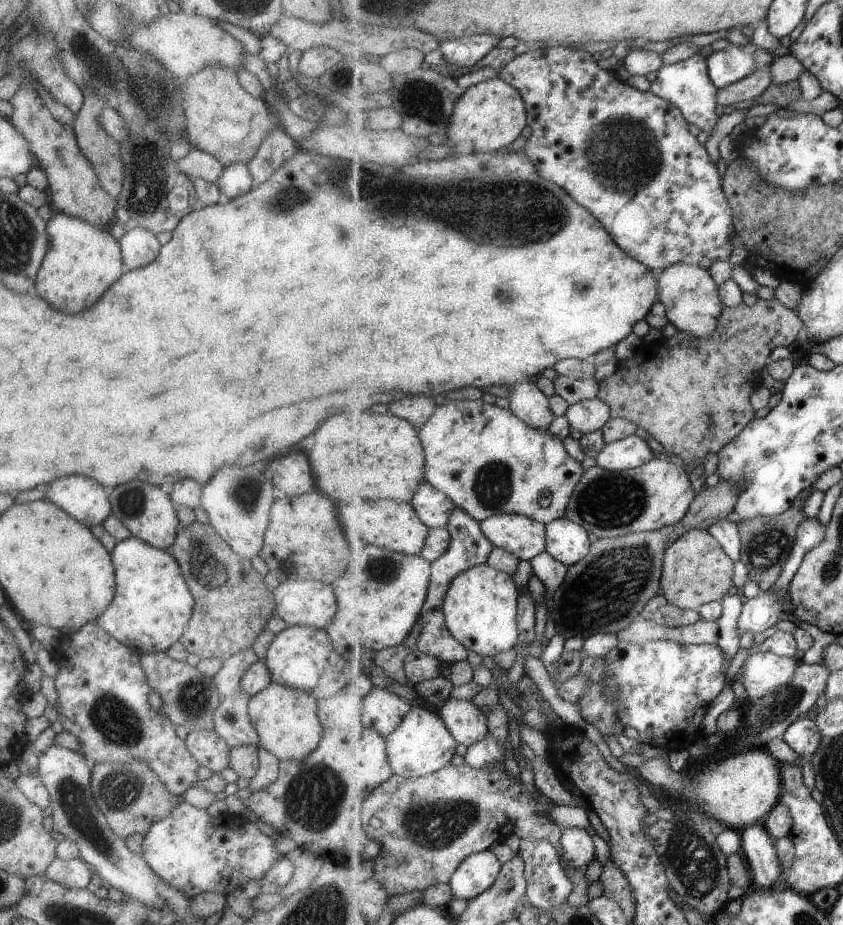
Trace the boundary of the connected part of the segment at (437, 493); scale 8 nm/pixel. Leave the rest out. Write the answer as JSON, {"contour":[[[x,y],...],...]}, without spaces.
{"contour":[[[428,480],[416,490],[411,503],[428,527],[438,529],[447,528],[451,515],[457,508],[447,494],[435,488]]]}

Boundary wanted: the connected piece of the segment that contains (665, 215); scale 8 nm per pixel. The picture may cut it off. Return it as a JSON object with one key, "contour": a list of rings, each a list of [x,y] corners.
{"contour":[[[548,44],[545,48],[535,49],[527,53],[523,53],[522,55],[517,55],[510,63],[507,63],[504,66],[499,73],[499,78],[505,80],[505,82],[511,83],[515,88],[518,88],[524,98],[524,101],[526,102],[528,126],[532,129],[532,134],[526,141],[524,141],[522,147],[525,148],[528,157],[534,162],[534,165],[538,168],[538,171],[542,177],[557,183],[559,186],[562,186],[579,204],[587,207],[604,224],[606,229],[612,233],[615,242],[618,243],[618,245],[622,247],[628,255],[631,255],[634,259],[639,259],[643,264],[646,264],[648,267],[651,267],[653,270],[657,270],[658,272],[661,272],[677,263],[697,265],[709,270],[714,265],[714,262],[728,261],[729,258],[731,258],[731,254],[733,254],[733,239],[734,237],[737,237],[737,234],[734,223],[734,210],[732,209],[731,203],[728,201],[727,195],[725,194],[723,178],[719,176],[719,170],[717,170],[716,163],[711,161],[711,154],[707,152],[705,145],[701,144],[701,142],[697,140],[696,136],[691,134],[691,128],[689,128],[690,122],[686,119],[683,111],[678,106],[675,106],[674,103],[670,103],[667,99],[657,96],[651,90],[641,91],[637,90],[637,88],[633,88],[633,86],[629,86],[629,84],[625,81],[625,77],[623,77],[622,74],[616,69],[604,70],[601,66],[599,66],[599,64],[597,64],[597,62],[595,62],[595,58],[593,58],[588,51],[585,51],[582,48],[577,50],[577,48],[569,45],[555,46]]]}

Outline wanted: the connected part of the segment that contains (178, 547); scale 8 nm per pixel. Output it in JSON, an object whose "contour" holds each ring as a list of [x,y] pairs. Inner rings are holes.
{"contour":[[[198,521],[179,528],[171,545],[171,554],[180,566],[181,574],[194,600],[187,628],[178,640],[183,648],[201,659],[219,658],[224,661],[232,654],[251,647],[271,615],[275,613],[275,605],[274,594],[265,587],[263,577],[251,567],[249,559],[235,554],[210,524]]]}

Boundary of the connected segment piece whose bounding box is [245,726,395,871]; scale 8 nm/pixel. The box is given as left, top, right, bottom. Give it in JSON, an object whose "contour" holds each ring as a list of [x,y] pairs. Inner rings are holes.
{"contour":[[[365,726],[324,728],[315,750],[301,760],[279,761],[277,778],[264,789],[251,792],[245,805],[257,819],[270,824],[281,836],[295,841],[303,850],[322,857],[328,867],[335,865],[344,871],[363,870],[381,854],[381,847],[369,837],[366,827],[363,828],[361,806],[375,788],[389,781],[394,774],[387,752],[387,740],[377,730]],[[353,806],[359,806],[359,816],[353,816]]]}

